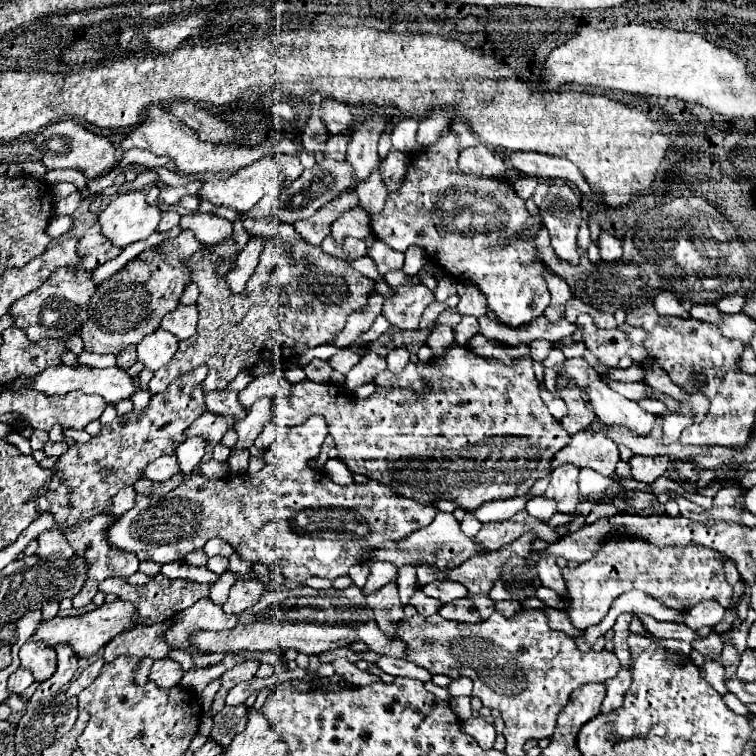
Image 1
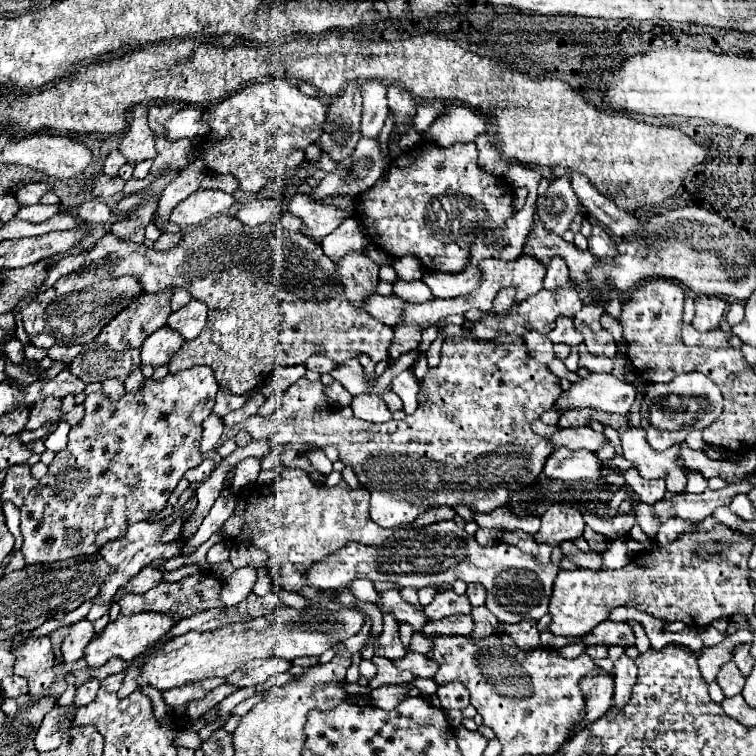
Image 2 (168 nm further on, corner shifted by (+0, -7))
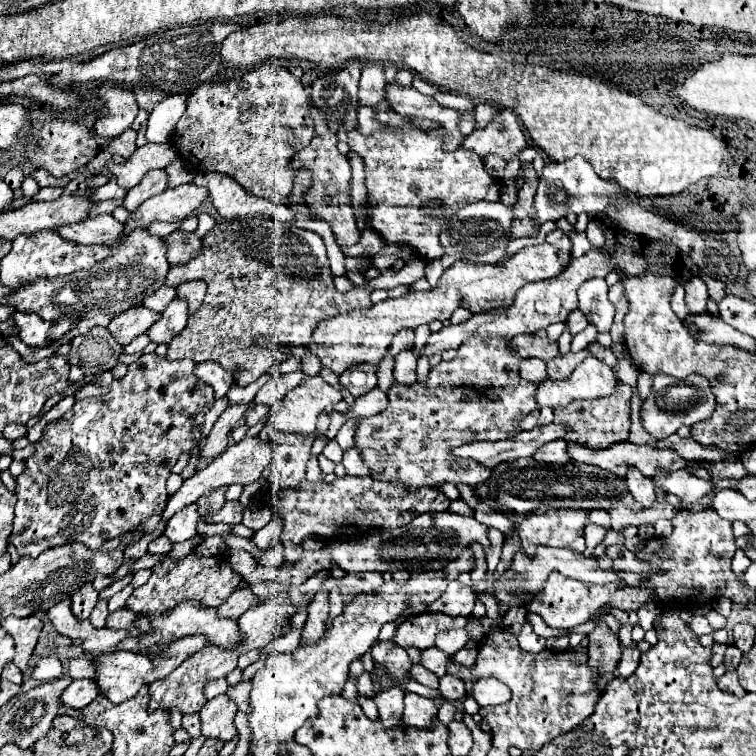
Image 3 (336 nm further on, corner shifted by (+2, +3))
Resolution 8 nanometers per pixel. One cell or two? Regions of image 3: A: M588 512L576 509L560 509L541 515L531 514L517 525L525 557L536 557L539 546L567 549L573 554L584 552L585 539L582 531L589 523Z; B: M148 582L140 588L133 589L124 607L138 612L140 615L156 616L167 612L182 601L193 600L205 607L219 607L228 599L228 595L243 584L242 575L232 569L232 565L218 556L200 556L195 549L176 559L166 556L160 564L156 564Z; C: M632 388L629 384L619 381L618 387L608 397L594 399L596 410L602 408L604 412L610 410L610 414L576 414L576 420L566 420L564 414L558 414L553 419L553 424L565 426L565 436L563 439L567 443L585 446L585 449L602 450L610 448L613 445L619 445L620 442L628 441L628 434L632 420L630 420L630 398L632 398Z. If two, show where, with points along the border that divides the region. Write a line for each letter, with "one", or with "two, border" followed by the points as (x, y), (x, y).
A: one
B: one
C: one

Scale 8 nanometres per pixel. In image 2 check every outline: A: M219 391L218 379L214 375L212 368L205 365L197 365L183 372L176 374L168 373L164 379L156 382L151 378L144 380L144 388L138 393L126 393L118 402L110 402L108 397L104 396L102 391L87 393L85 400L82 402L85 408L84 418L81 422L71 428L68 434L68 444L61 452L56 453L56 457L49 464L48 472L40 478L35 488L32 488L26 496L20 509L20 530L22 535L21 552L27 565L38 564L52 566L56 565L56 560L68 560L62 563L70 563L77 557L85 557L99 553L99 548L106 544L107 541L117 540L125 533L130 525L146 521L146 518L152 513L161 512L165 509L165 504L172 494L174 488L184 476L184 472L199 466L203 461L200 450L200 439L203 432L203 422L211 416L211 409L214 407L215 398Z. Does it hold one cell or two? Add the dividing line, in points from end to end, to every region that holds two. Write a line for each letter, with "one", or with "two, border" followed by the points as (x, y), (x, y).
A: one

